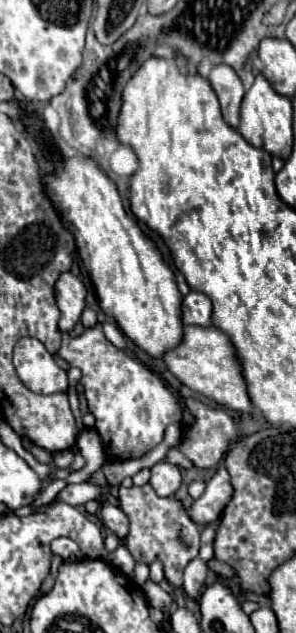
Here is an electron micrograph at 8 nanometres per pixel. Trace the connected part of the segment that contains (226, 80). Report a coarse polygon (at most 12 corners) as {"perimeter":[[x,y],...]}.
{"perimeter":[[231,66],[211,68],[209,84],[221,102],[223,120],[239,124],[245,92]]}

